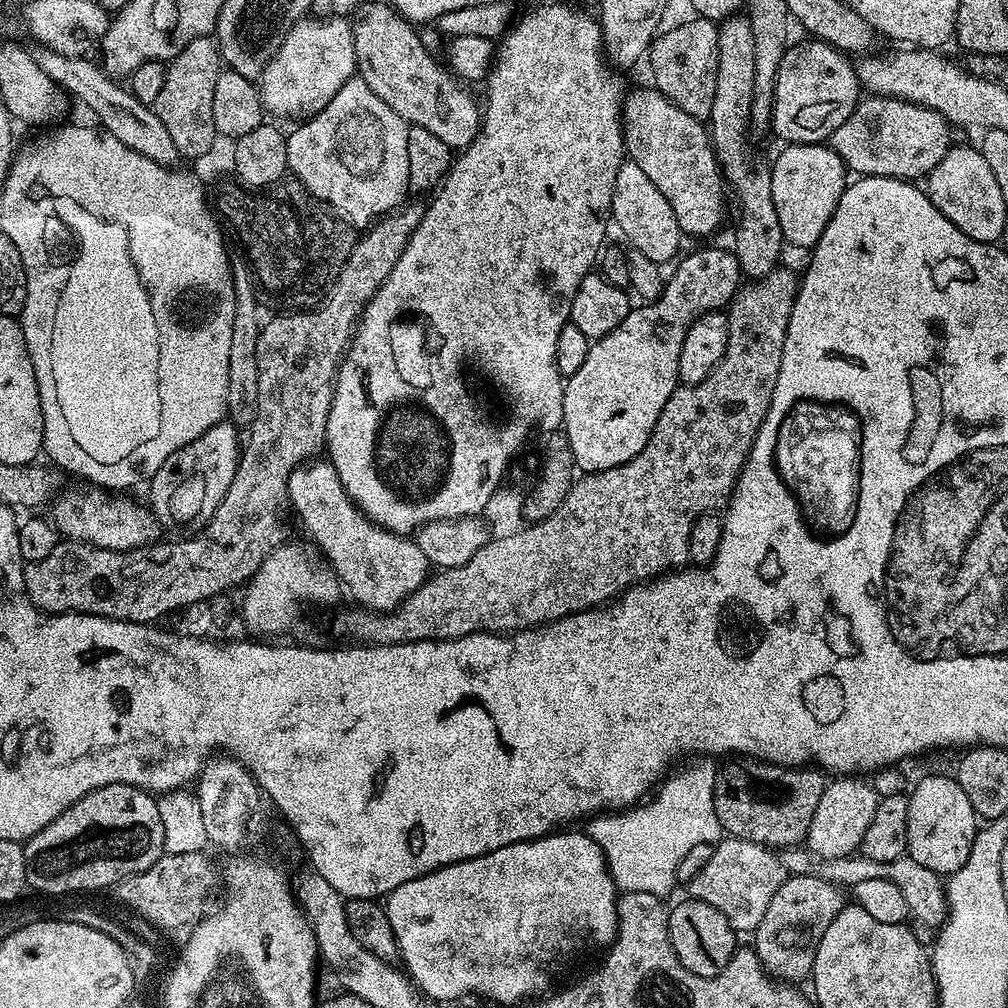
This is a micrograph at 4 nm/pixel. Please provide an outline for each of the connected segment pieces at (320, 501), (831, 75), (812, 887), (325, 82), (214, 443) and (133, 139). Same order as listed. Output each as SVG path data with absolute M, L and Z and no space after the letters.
M316 458L311 462L296 465L288 479L288 504L300 515L300 520L304 523L305 530L312 535L313 542L324 551L323 559L340 579L343 591L347 595L349 592L359 607L366 608L369 612L394 612L403 600L410 598L414 590L421 588L430 579L428 559L416 545L415 539L397 536L395 532L388 532L372 523L348 497L338 478L338 470L334 470L334 466L328 463L327 459Z
M804 38L801 44L793 43L782 58L776 75L776 94L772 99L771 131L776 131L782 141L788 144L823 144L854 114L862 99L860 79L856 76L856 64L839 48L834 48L823 40Z
M789 875L778 886L778 894L770 898L770 907L758 922L754 933L754 947L760 967L769 976L785 982L807 981L812 974L814 954L818 950L818 942L822 942L822 934L826 934L826 926L838 918L838 914L846 907L845 889L838 884L831 884L817 876Z
M305 18L289 30L282 46L272 56L258 87L263 107L276 116L308 118L338 94L347 80L357 75L352 25L347 19Z
M221 422L206 430L206 434L202 434L182 450L170 454L170 458L166 458L166 462L162 462L162 466L158 466L158 470L147 481L147 503L161 525L207 524L234 482L241 451L242 436L236 425Z
M37 47L32 52L34 62L42 66L42 70L55 84L59 84L65 93L77 96L90 111L96 115L95 123L103 131L109 132L122 146L130 146L130 150L138 150L146 158L150 158L159 164L169 166L179 165L182 157L178 146L174 146L174 138L162 126L162 118L158 118L155 107L138 102L138 98L132 96L123 83L117 82L104 71L103 67L94 65L88 58L77 58L74 56L63 56L49 48Z

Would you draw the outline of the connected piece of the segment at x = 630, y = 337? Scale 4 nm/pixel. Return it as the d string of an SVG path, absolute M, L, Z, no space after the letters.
M704 248L701 252L690 253L684 261L682 260L683 259L675 265L675 267L677 266L676 276L669 275L667 277L660 297L651 302L641 303L639 305L641 308L633 307L626 314L626 318L623 322L621 322L615 330L610 334L606 334L600 340L591 341L588 346L588 353L586 354L586 362L582 362L582 367L580 367L574 375L565 379L564 423L562 425L562 430L570 438L570 450L576 459L576 468L583 470L585 473L601 472L602 470L610 470L614 466L622 466L626 462L630 462L634 459L642 450L642 446L646 446L646 442L650 438L650 434L658 422L658 414L662 414L662 406L666 406L666 402L670 402L670 394L674 394L674 390L680 384L678 358L682 354L682 342L686 342L686 330L690 330L690 326L702 314L727 309L728 305L732 303L732 299L735 298L736 293L739 292L742 287L742 273L735 251L728 250L728 252L719 252L716 248Z

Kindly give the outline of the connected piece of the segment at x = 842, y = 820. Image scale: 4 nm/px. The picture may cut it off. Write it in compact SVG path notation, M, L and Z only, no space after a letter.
M837 775L825 783L822 798L814 809L813 820L810 821L806 841L806 847L813 856L829 860L853 855L859 849L866 829L870 826L870 818L874 818L878 799L878 792L864 780L867 779L857 778L855 775Z

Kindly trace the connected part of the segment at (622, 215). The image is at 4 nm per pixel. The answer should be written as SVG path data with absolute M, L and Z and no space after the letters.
M625 162L618 170L618 178L614 182L612 195L612 220L620 227L620 232L632 243L637 252L646 254L650 262L661 266L667 265L667 260L677 259L676 251L680 248L682 233L678 226L678 218L674 210L670 210L670 202L662 198L662 190L646 178L643 170L631 162Z

